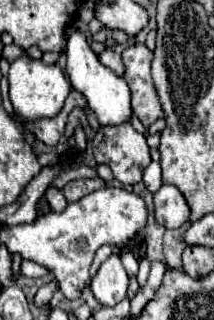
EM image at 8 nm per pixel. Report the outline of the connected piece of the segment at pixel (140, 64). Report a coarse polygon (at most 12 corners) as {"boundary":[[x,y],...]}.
{"boundary":[[122,51],[132,109],[144,127],[164,117],[150,75],[154,51]]}

